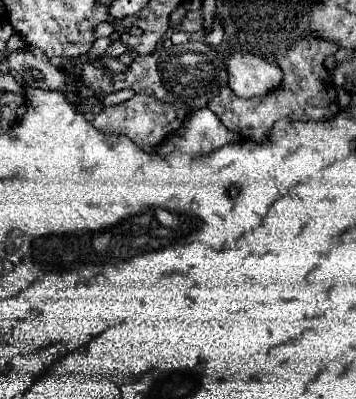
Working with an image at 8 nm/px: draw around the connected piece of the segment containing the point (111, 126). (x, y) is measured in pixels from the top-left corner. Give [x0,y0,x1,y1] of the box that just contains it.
[93,94,185,152]

